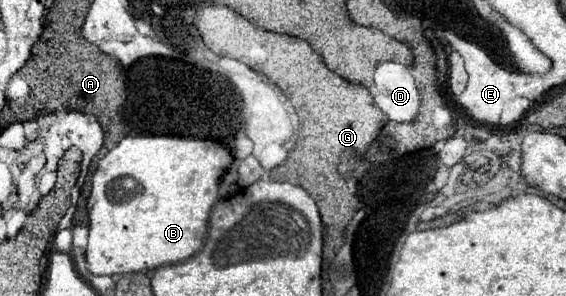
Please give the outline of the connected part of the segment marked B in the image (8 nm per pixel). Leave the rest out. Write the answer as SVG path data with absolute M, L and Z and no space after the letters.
M125 136L105 158L101 158L87 202L89 238L83 248L85 264L95 276L143 272L163 264L191 258L203 248L209 212L219 200L219 182L233 164L227 146L213 140L179 136Z

